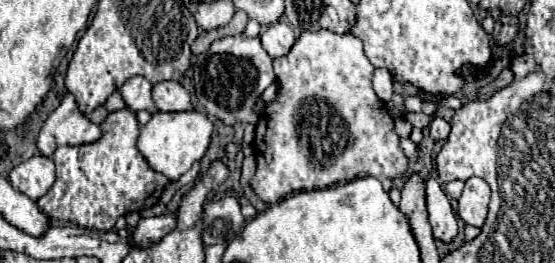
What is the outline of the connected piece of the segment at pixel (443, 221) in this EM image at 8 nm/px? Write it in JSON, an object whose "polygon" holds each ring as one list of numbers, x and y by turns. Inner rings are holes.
{"polygon":[[429,178,425,182,425,200,433,236,443,242,451,242,457,236,457,218,453,214,447,194,443,192,435,178]]}

